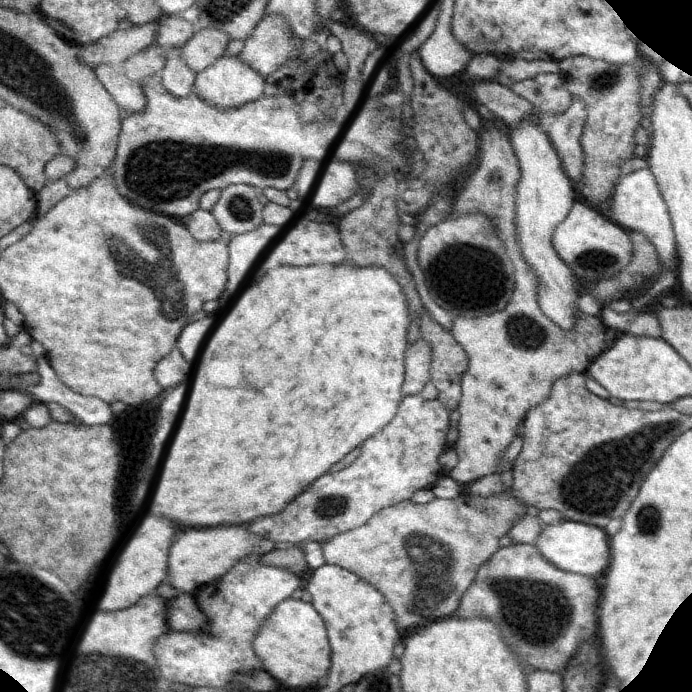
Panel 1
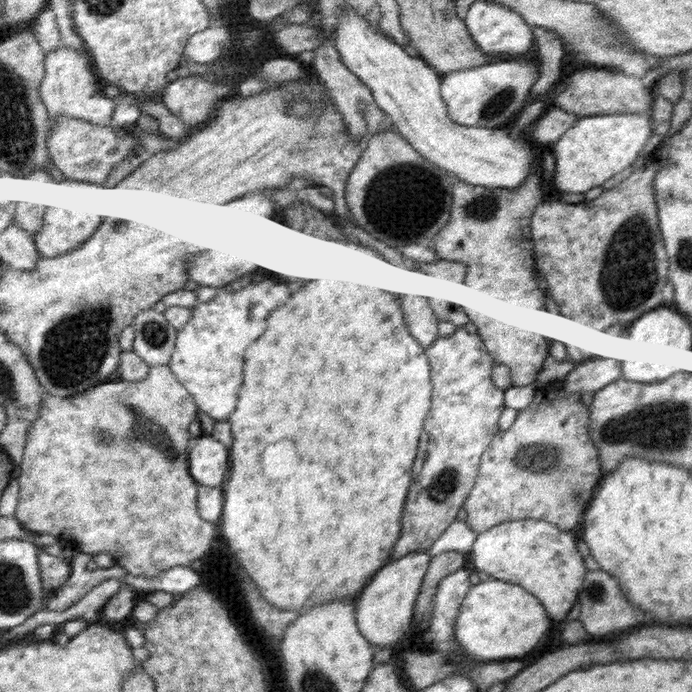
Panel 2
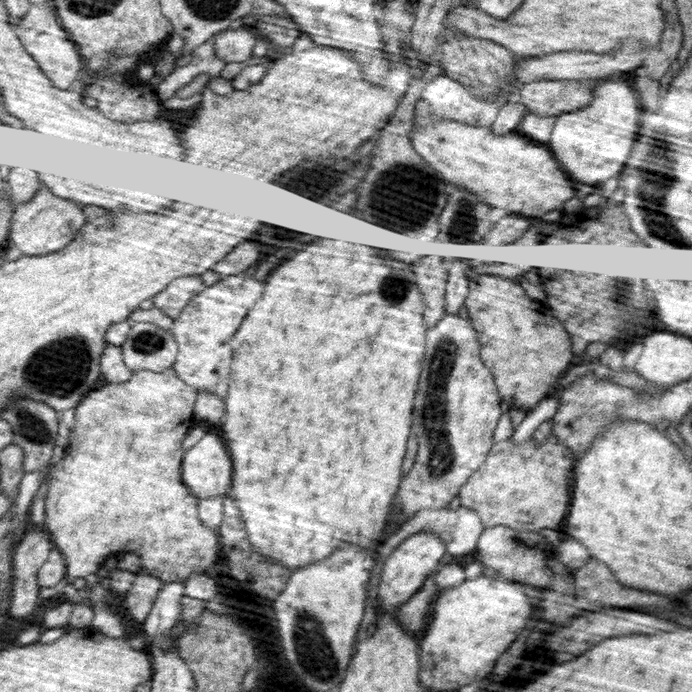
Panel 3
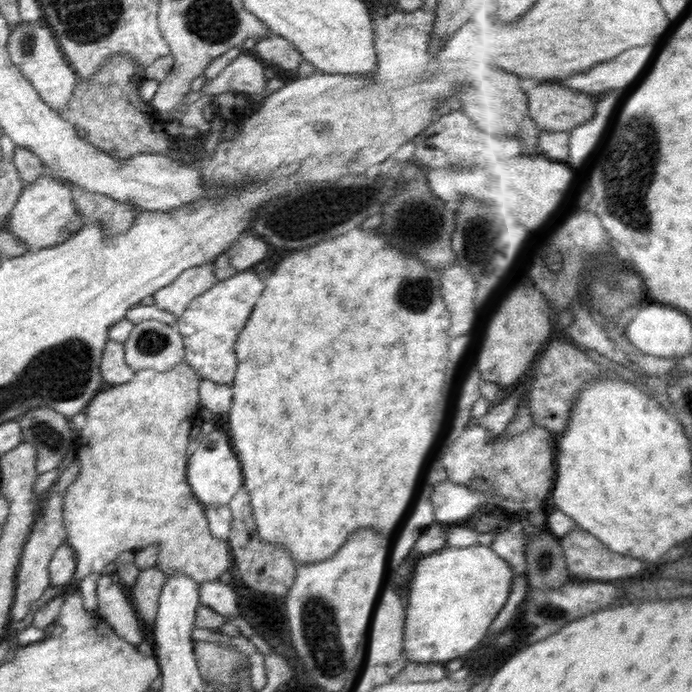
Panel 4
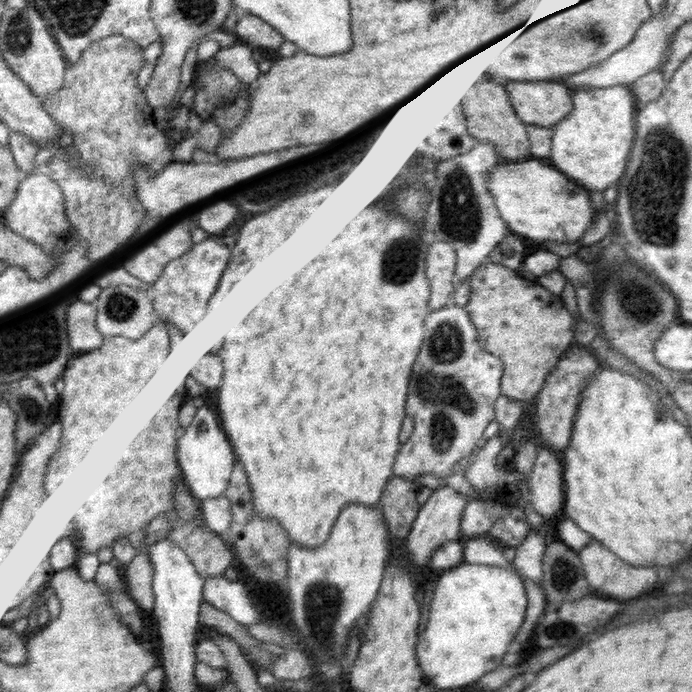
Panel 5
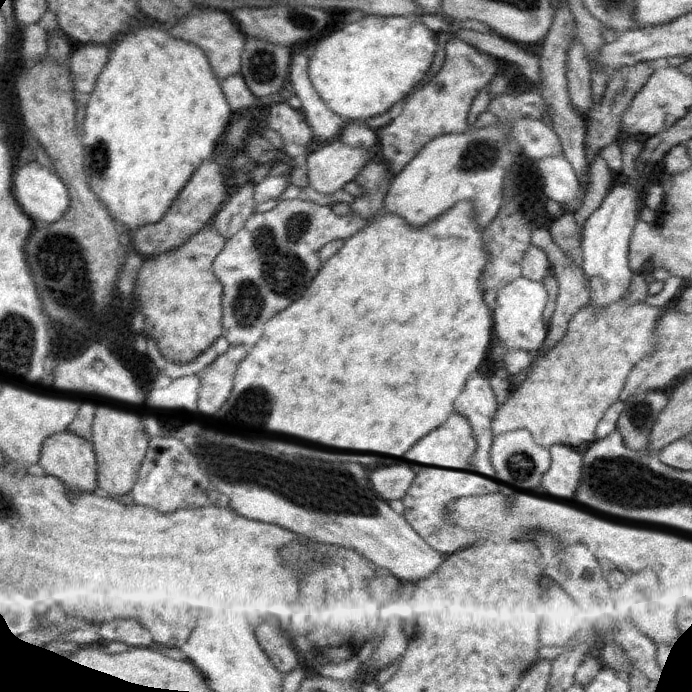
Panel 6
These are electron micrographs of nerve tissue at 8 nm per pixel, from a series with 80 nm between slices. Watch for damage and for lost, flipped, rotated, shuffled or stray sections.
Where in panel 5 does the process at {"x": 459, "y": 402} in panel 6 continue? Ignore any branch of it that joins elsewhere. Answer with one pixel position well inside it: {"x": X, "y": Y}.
{"x": 206, "y": 369}

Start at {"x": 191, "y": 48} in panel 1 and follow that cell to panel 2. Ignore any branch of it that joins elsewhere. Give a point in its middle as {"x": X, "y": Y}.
{"x": 30, "y": 211}

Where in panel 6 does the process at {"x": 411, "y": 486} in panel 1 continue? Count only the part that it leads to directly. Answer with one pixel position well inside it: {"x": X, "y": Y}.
{"x": 272, "y": 259}

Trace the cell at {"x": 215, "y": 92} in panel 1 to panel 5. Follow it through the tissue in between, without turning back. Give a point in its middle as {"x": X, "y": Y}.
{"x": 39, "y": 213}

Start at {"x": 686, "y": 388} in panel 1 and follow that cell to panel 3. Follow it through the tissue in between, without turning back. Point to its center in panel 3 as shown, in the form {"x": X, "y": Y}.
{"x": 593, "y": 143}

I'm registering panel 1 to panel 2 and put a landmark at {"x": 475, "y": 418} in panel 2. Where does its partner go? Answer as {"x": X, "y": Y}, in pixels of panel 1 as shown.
{"x": 398, "y": 473}

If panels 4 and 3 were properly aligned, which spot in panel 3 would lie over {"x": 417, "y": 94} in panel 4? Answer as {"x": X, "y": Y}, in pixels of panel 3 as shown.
{"x": 410, "y": 59}

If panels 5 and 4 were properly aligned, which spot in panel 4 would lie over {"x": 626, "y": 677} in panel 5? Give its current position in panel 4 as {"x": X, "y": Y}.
{"x": 604, "y": 654}

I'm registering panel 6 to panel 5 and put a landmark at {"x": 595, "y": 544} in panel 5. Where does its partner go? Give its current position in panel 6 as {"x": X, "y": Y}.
{"x": 219, "y": 68}

